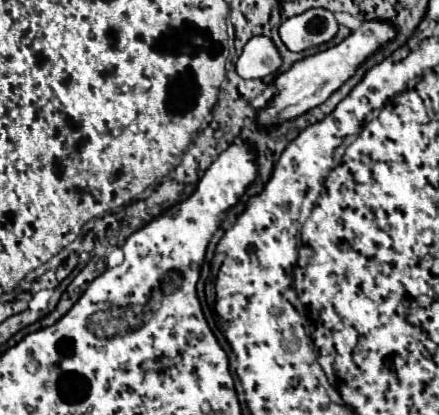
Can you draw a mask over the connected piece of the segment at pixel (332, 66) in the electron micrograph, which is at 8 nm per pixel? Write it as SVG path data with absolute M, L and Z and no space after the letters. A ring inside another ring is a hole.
M369 19L363 21L357 31L353 31L349 37L345 37L339 45L329 47L325 51L319 51L311 57L305 57L297 61L289 71L275 77L273 87L277 89L275 97L257 113L257 121L261 127L273 127L285 119L295 119L303 115L305 111L321 105L335 93L349 77L355 75L357 67L361 67L371 55L375 55L379 49L383 49L387 43L391 43L397 37L397 29L393 21L383 19Z

